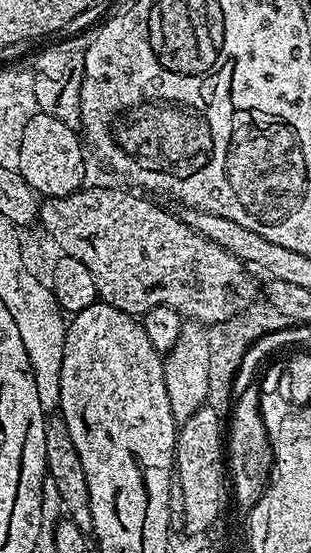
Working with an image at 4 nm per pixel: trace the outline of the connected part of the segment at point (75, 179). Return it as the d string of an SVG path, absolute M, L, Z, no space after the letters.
M37 112L33 120L25 124L25 132L21 136L19 175L31 185L36 195L43 198L69 196L84 185L83 150L85 151L84 143L72 127L53 116Z

